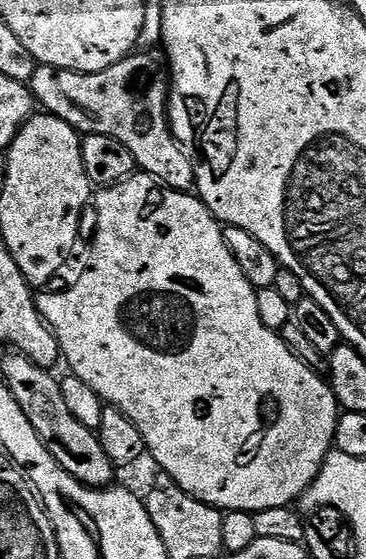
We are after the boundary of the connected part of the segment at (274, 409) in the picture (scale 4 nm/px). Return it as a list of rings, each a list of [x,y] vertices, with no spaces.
[[[111,190],[111,194],[98,191],[95,208],[103,208],[103,214],[95,214],[97,233],[93,236],[93,261],[89,269],[66,292],[49,292],[46,296],[36,297],[42,316],[53,316],[56,324],[66,326],[70,318],[79,322],[78,332],[66,330],[57,339],[64,363],[69,363],[68,371],[87,382],[87,386],[91,386],[106,405],[118,408],[141,431],[148,455],[153,455],[154,462],[161,467],[160,471],[199,502],[225,512],[252,513],[296,505],[311,482],[315,482],[323,462],[334,447],[339,405],[329,380],[307,367],[274,329],[263,326],[263,318],[259,318],[257,289],[247,282],[243,270],[239,270],[239,262],[235,262],[231,250],[225,245],[222,225],[217,217],[210,214],[207,205],[201,208],[201,278],[197,278],[197,270],[189,270],[189,262],[183,262],[183,254],[177,254],[177,236],[161,236],[159,230],[141,230],[141,216],[127,214],[127,196],[123,196],[123,192],[119,196],[119,190]]]

